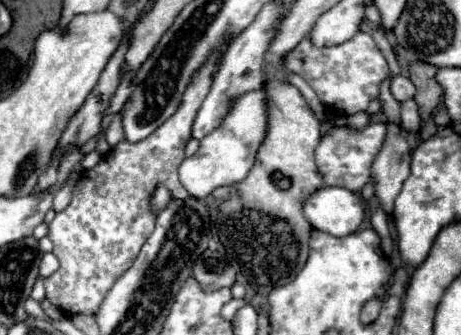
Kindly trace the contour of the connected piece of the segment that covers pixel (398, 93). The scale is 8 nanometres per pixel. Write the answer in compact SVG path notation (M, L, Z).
M403 74L393 76L393 78L391 78L391 94L393 94L393 98L395 98L397 102L403 102L403 100L409 100L409 98L415 96L415 86L413 86L413 82L411 82L407 76L403 76Z

